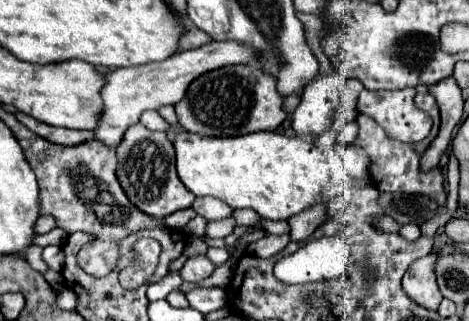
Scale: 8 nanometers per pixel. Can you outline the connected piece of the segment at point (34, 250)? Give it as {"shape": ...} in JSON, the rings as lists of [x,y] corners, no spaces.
{"shape":[[[30,246],[28,252],[26,252],[26,262],[38,270],[40,274],[44,274],[48,270],[48,264],[42,260],[42,248],[40,246]]]}

